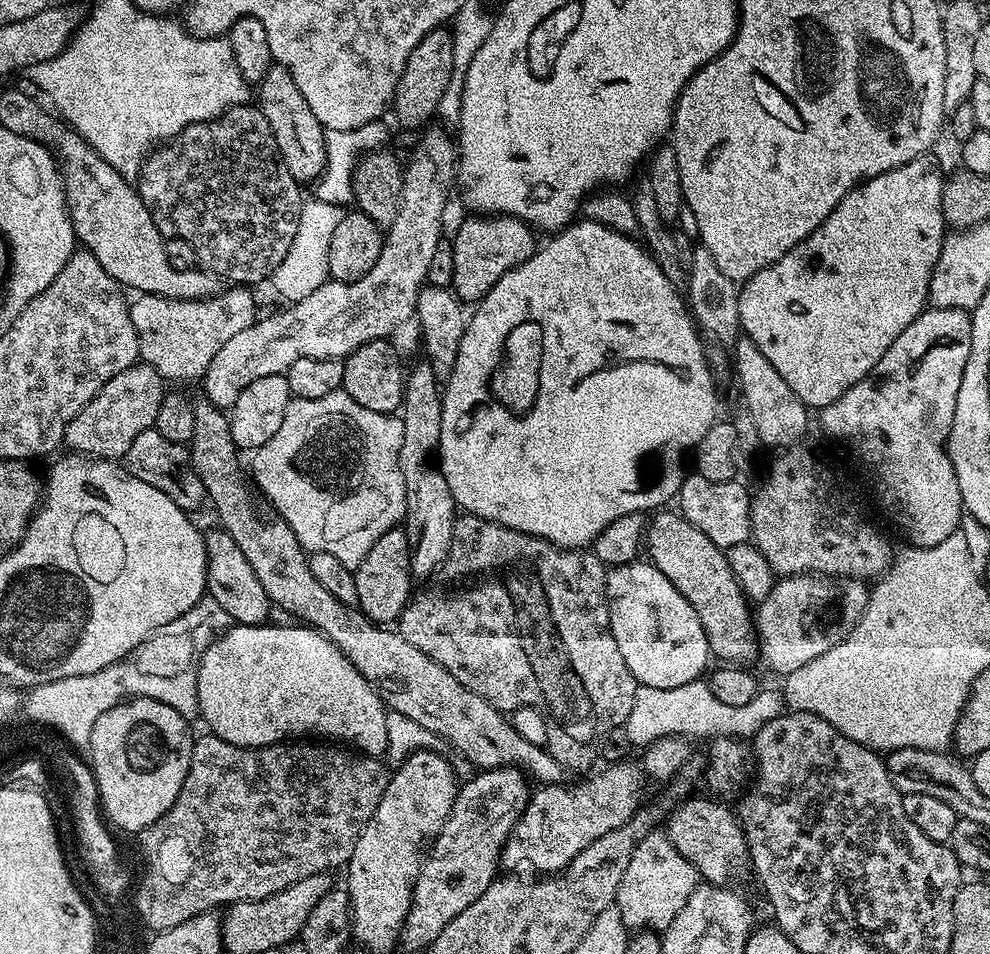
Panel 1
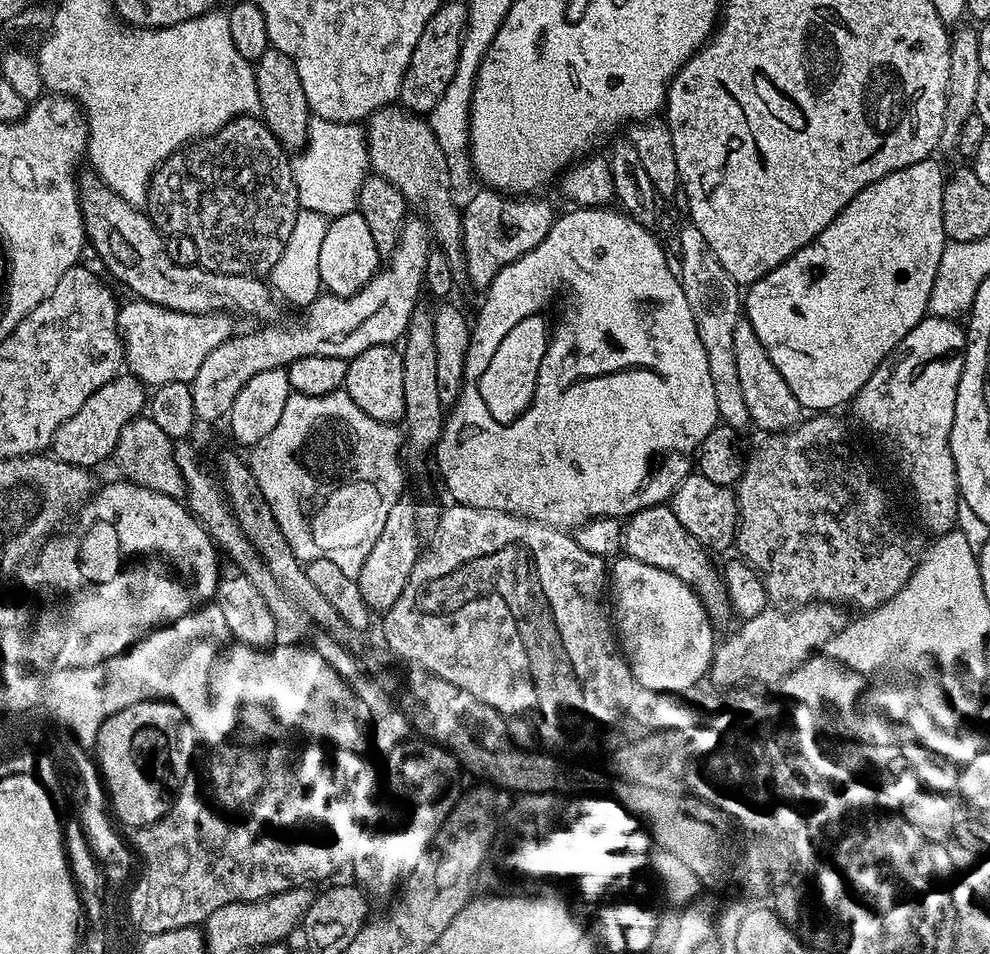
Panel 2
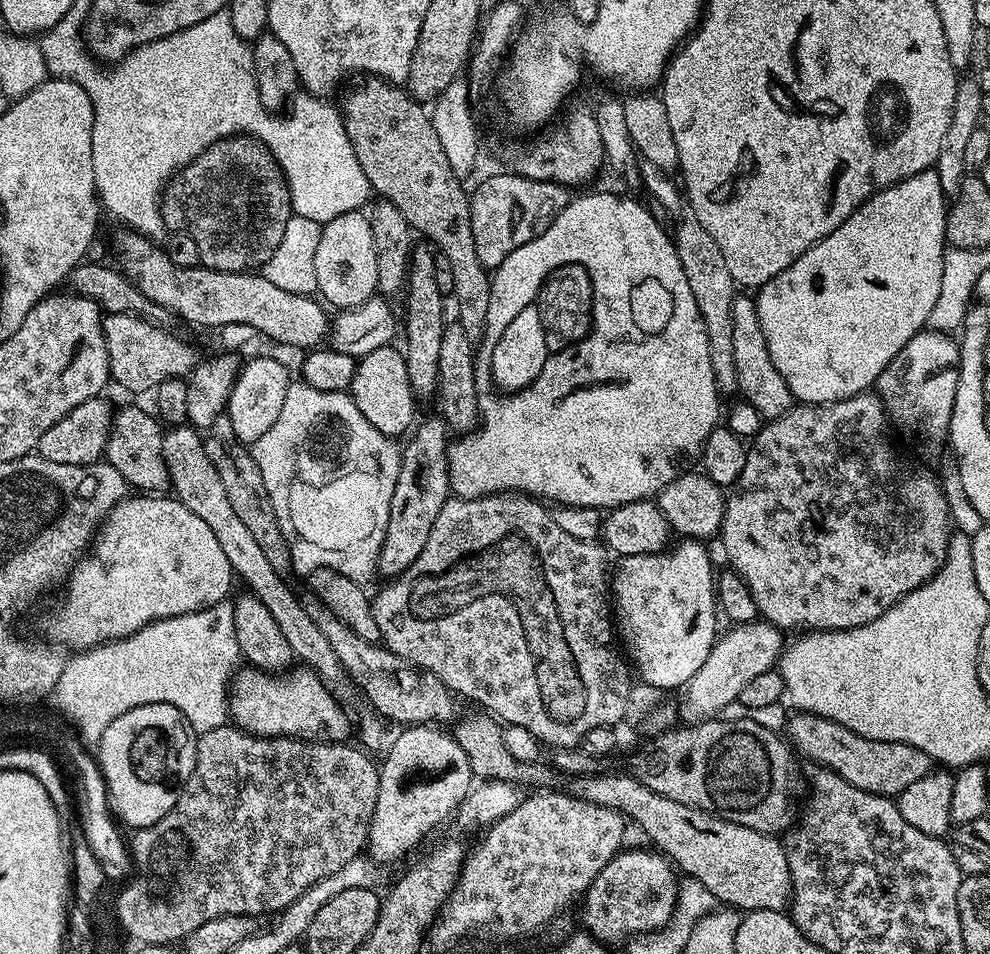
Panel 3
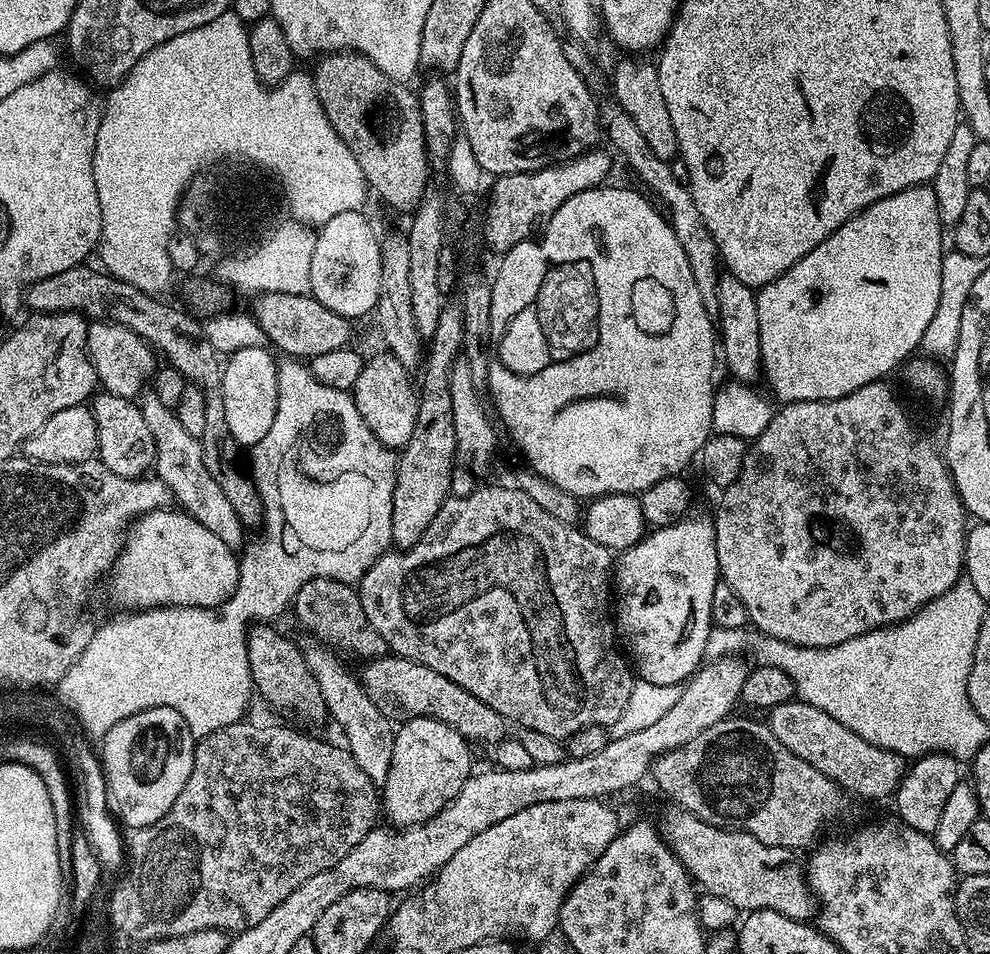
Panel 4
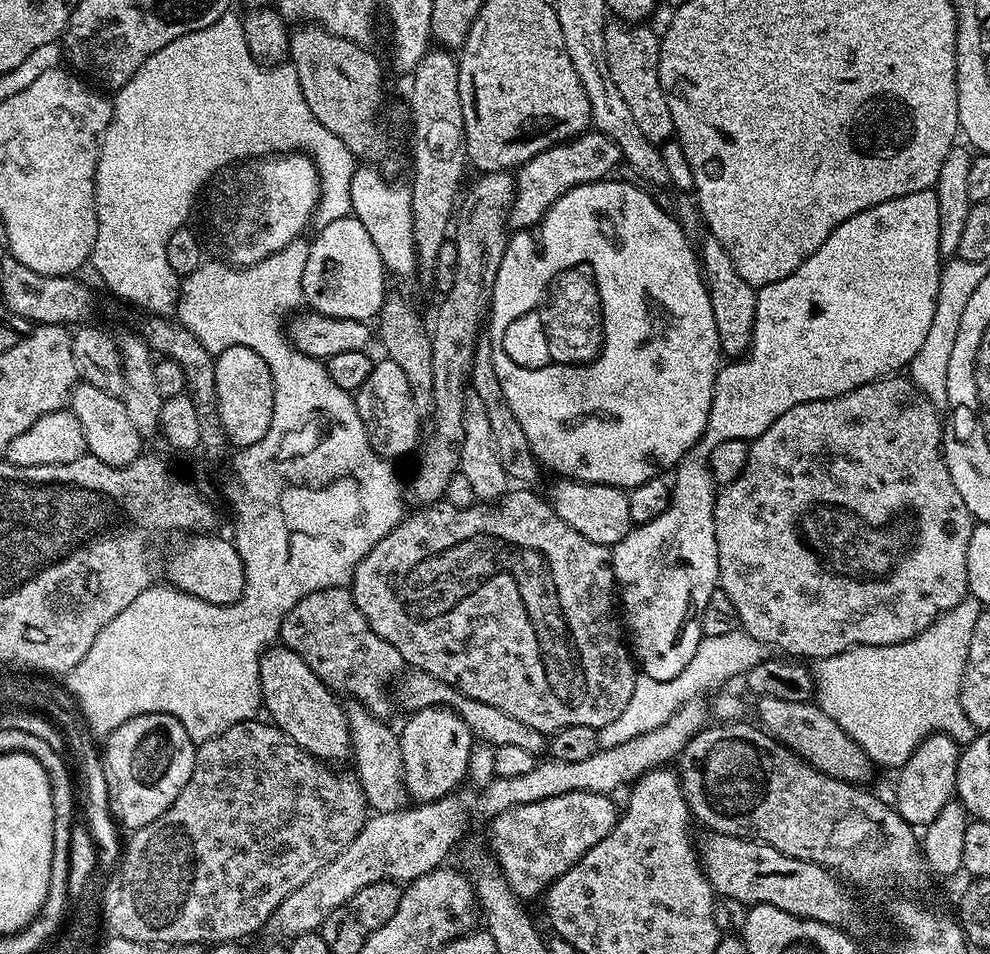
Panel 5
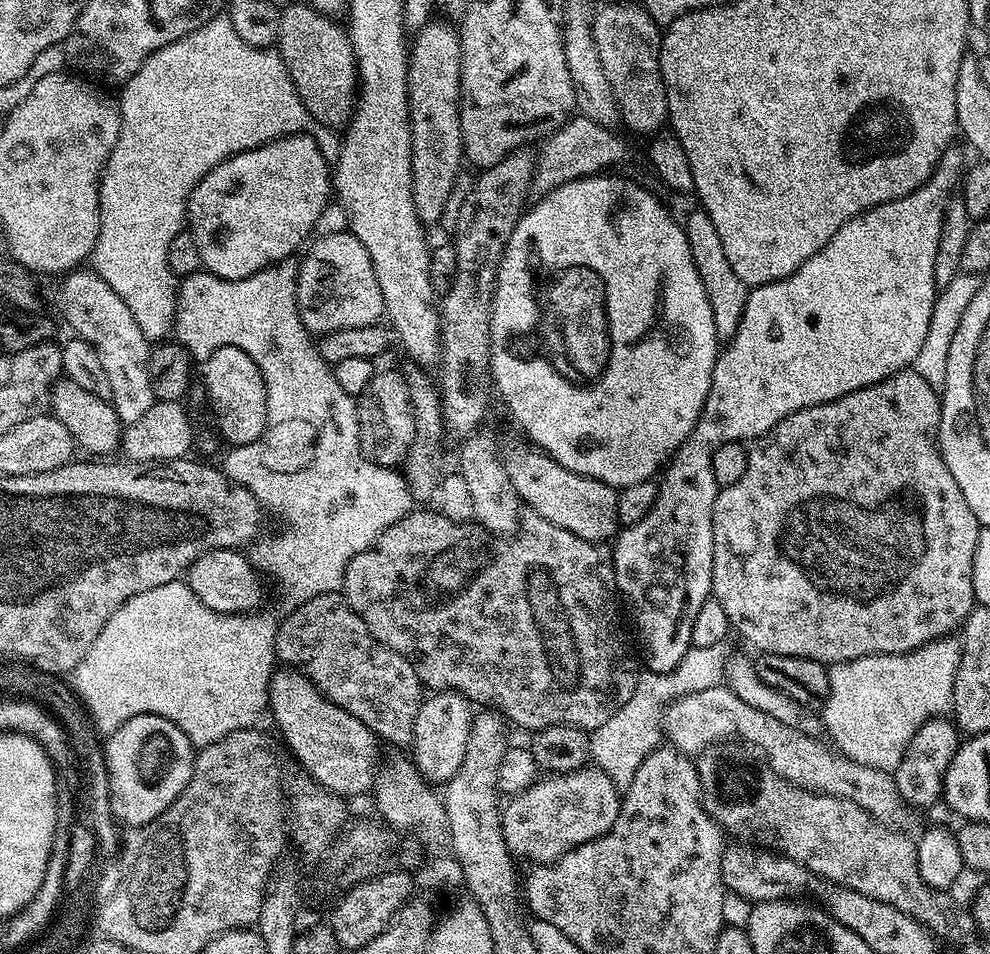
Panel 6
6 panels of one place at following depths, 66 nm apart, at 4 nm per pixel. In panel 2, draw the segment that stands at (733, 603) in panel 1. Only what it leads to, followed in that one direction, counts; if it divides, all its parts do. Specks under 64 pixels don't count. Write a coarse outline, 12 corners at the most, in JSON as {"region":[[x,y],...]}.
{"region":[[667,503],[631,513],[622,548],[682,578],[712,621],[732,616],[721,569]]}

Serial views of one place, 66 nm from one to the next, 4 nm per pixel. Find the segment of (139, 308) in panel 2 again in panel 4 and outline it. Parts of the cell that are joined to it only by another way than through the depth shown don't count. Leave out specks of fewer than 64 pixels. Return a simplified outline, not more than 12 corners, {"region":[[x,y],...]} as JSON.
{"region":[[89,323],[99,387],[139,397],[157,353],[134,330]]}

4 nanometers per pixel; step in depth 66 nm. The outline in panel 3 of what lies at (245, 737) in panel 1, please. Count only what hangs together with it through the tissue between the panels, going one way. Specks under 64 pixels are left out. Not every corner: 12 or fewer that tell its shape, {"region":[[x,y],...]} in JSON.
{"region":[[307,666],[230,681],[231,723],[254,736],[344,742],[345,705]]}

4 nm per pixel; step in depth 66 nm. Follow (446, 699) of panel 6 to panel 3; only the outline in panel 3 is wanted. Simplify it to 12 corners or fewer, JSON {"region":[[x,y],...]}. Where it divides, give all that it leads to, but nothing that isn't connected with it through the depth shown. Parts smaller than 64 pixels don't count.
{"region":[[405,727],[383,753],[367,855],[402,859],[474,786],[455,735]]}

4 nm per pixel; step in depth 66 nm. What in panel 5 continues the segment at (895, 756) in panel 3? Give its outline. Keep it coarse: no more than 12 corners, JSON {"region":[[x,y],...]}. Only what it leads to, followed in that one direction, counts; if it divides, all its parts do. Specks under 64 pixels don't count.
{"region":[[769,696],[761,727],[819,772],[865,783],[869,756],[813,701]]}

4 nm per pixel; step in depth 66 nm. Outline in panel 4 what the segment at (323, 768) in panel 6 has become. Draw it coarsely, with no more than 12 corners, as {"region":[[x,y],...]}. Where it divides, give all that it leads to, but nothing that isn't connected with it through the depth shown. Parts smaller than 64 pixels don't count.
{"region":[[248,629],[255,695],[308,724],[328,716],[300,644]]}

